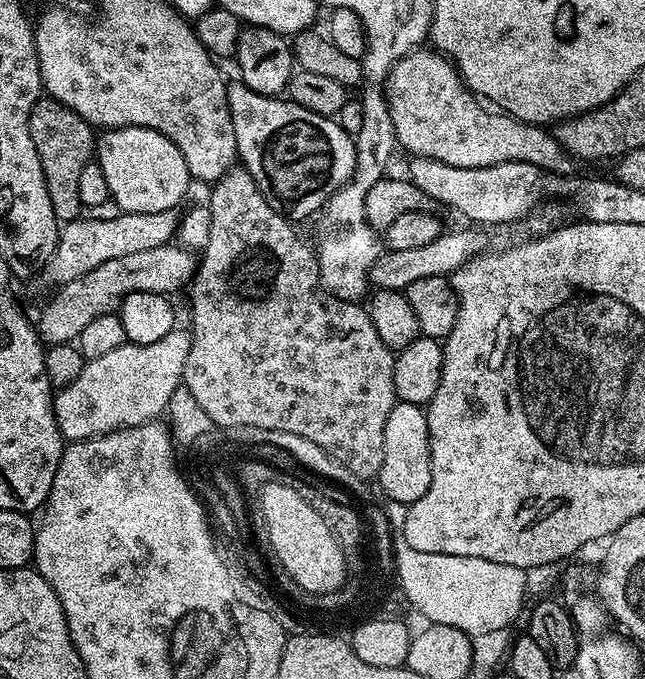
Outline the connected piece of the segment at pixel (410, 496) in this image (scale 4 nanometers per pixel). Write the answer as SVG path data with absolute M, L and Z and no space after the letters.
M397 402L386 418L386 434L382 434L382 466L378 485L396 506L418 502L430 490L430 436L428 414L419 404Z

